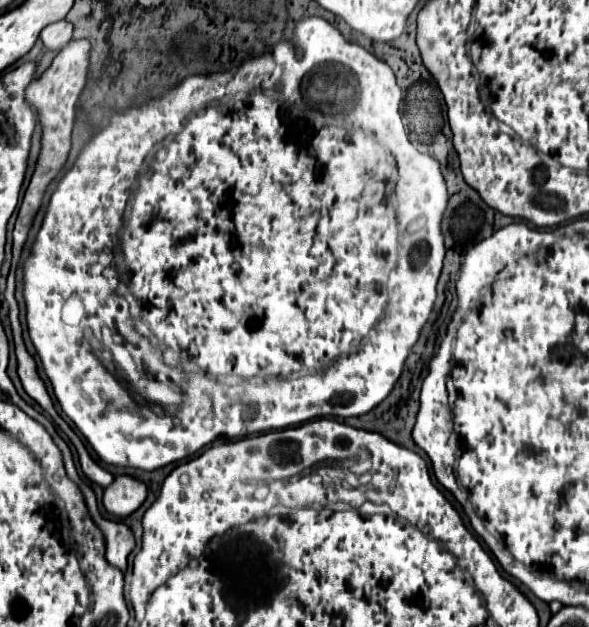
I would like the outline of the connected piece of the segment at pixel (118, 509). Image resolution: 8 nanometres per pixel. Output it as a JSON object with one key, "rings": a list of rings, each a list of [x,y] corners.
{"rings":[[[117,476],[111,486],[105,488],[103,506],[115,516],[133,514],[147,498],[147,486],[131,476]]]}

